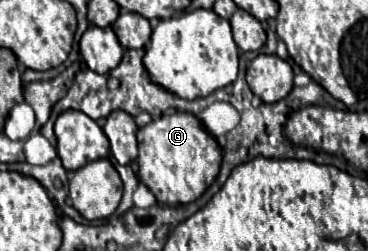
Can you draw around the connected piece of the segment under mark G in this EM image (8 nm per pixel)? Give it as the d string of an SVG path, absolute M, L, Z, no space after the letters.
M175 112L149 122L139 128L137 142L139 178L161 204L189 204L197 200L219 174L221 146L199 118L189 112Z

